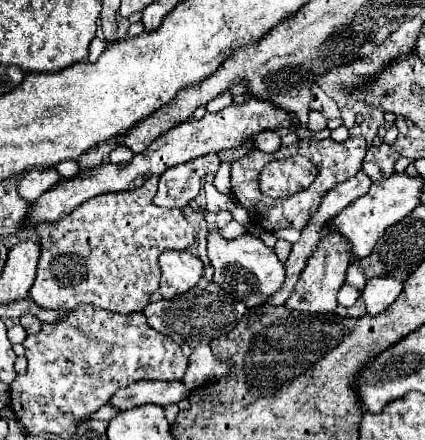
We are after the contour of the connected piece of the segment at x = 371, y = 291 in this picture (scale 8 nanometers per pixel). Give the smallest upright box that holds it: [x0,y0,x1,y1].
[361,277,403,315]

